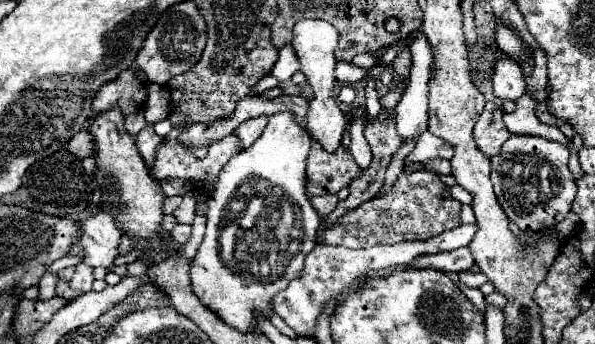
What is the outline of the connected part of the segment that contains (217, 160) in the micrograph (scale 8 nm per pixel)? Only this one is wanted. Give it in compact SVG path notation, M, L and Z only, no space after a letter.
M232 133L220 141L212 141L208 145L208 153L204 159L198 159L194 155L194 151L190 147L184 147L184 143L180 143L178 139L162 139L162 143L156 147L156 161L154 161L154 167L152 167L152 173L156 179L170 179L170 177L176 177L176 179L182 179L182 181L190 181L194 191L198 193L210 193L224 163L228 163L228 159L236 157L240 153L240 139Z

